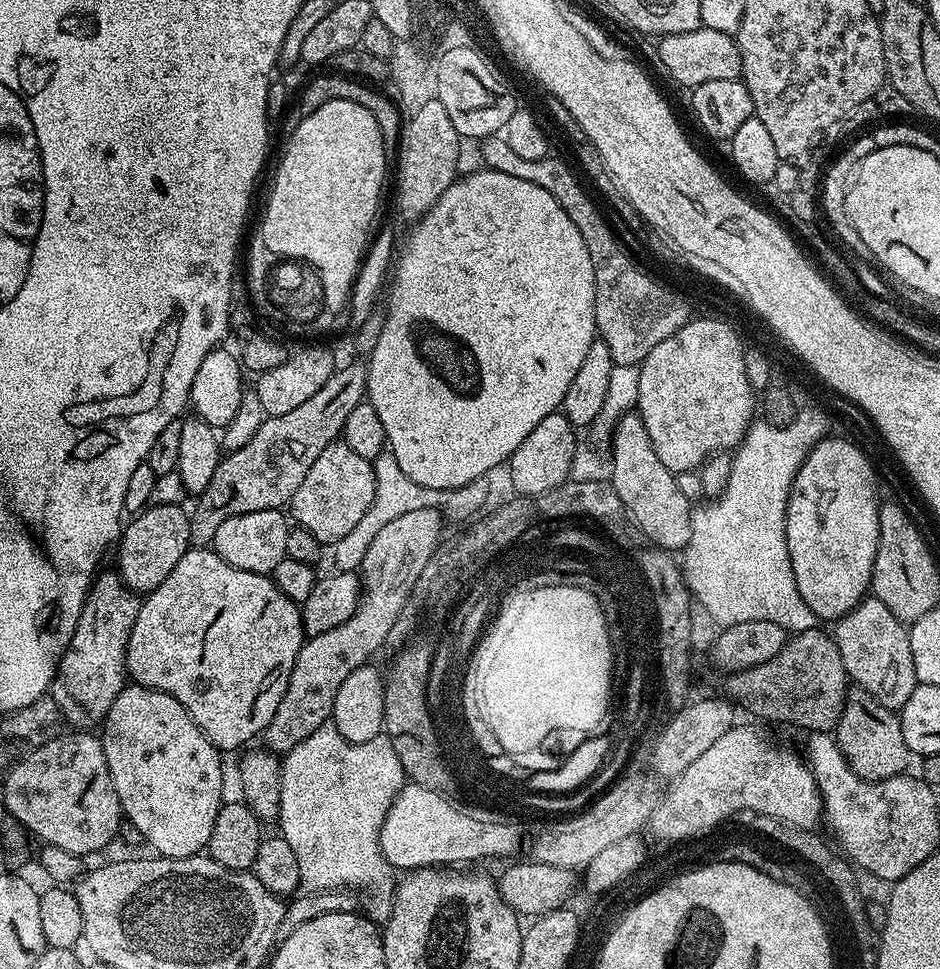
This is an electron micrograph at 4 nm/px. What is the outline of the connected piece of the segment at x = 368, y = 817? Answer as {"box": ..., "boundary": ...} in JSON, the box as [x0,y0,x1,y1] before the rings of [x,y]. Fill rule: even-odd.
{"box":[278,718,406,921],"boundary":[[[329,718],[325,724],[318,726],[318,730],[314,730],[314,734],[310,734],[310,738],[298,742],[298,746],[294,746],[294,750],[283,757],[280,773],[282,802],[278,832],[286,842],[290,842],[290,850],[294,850],[294,858],[298,858],[301,885],[308,890],[368,888],[362,892],[363,911],[370,920],[387,921],[392,915],[394,884],[393,881],[388,881],[390,865],[382,854],[380,831],[394,798],[406,783],[402,762],[390,740],[377,738],[361,744],[346,742],[346,738],[338,734],[336,723]]]}

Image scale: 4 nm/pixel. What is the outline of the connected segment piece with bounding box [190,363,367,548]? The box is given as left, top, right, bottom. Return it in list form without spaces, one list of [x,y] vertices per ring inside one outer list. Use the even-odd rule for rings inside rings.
[[[363,363],[354,366],[346,366],[336,371],[333,376],[318,390],[318,394],[302,402],[294,410],[289,410],[286,414],[269,416],[262,422],[258,434],[246,442],[238,450],[227,453],[218,462],[218,470],[214,470],[214,478],[210,478],[210,486],[202,490],[195,497],[196,505],[190,508],[190,538],[192,544],[198,548],[207,548],[212,543],[214,534],[218,531],[218,526],[226,522],[226,518],[234,518],[234,514],[250,514],[254,510],[274,510],[283,509],[291,505],[294,498],[294,490],[302,486],[302,478],[306,478],[306,473],[310,471],[310,466],[314,466],[314,461],[318,459],[318,454],[326,450],[326,446],[341,439],[346,417],[350,415],[350,410],[358,406],[367,393],[367,367]]]

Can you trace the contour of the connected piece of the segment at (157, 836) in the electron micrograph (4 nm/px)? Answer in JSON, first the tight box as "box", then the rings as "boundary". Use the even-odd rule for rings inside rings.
{"box":[102,683,225,860],"boundary":[[[129,683],[120,693],[118,698],[114,698],[114,706],[110,706],[107,716],[102,721],[102,739],[104,742],[104,753],[106,754],[106,766],[110,766],[110,778],[114,782],[114,790],[118,790],[120,799],[120,811],[130,822],[138,826],[144,835],[144,843],[148,848],[152,847],[153,853],[161,857],[173,860],[174,858],[186,858],[187,856],[201,855],[207,849],[210,842],[210,830],[214,830],[214,818],[218,818],[218,810],[221,804],[225,803],[224,796],[224,768],[220,765],[221,753],[202,734],[202,730],[190,718],[190,714],[170,694],[159,692],[153,688],[143,688],[141,684]]]}

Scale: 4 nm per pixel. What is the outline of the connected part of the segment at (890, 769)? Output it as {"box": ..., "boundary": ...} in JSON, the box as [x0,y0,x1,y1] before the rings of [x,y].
{"box":[834,687,910,780],"boundary":[[[849,687],[842,718],[838,718],[834,735],[850,770],[854,770],[860,780],[885,780],[909,771],[910,753],[906,738],[902,738],[899,715],[893,709],[882,706],[878,698],[870,698],[866,690]]]}

